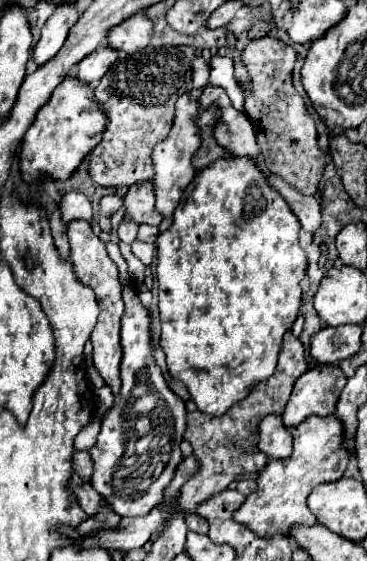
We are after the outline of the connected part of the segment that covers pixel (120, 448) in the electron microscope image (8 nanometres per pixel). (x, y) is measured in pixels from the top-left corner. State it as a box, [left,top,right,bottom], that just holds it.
[90,282,186,516]

